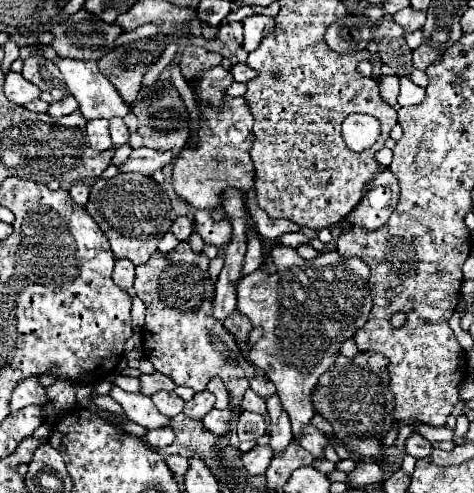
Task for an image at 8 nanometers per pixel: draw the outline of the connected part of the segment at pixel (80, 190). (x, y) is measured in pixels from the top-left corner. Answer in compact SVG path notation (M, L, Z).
M75 183L71 189L69 189L69 193L71 193L71 199L77 203L77 205L85 205L87 203L87 197L89 197L89 187L85 185L85 183Z

